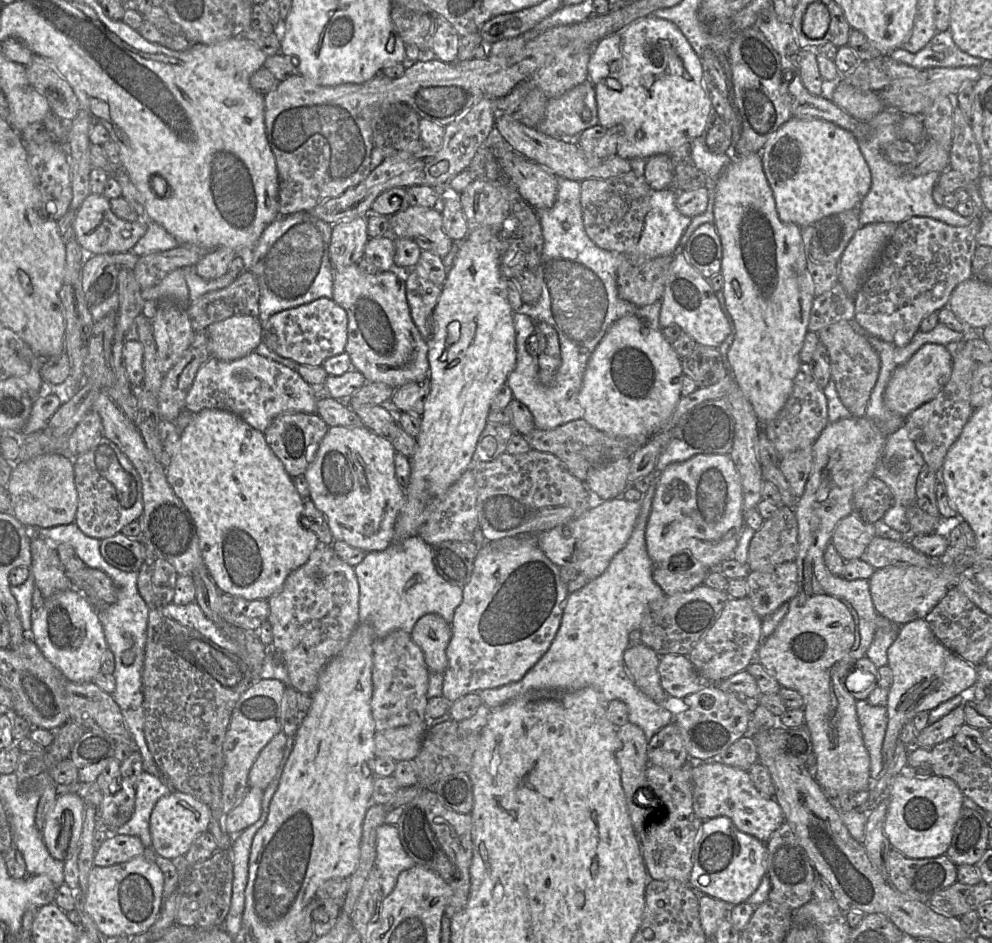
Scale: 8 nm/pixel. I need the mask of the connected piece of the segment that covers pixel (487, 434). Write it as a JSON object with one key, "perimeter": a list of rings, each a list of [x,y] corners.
{"perimeter":[[[487,423],[481,433],[475,452],[473,462],[490,462],[506,452],[506,447],[515,430],[511,424]]]}

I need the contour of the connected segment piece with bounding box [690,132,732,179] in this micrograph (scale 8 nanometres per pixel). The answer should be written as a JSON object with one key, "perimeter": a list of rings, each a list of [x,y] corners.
{"perimeter":[[[706,133],[690,142],[690,159],[692,164],[706,174],[709,179],[717,179],[732,160],[732,155],[716,154],[709,150],[706,145]]]}

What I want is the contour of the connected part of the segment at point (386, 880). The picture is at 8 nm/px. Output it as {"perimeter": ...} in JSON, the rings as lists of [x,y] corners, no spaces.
{"perimeter":[[[404,806],[387,812],[384,823],[377,828],[376,858],[374,867],[379,872],[382,895],[389,895],[395,887],[398,875],[416,863],[405,852],[397,828]]]}

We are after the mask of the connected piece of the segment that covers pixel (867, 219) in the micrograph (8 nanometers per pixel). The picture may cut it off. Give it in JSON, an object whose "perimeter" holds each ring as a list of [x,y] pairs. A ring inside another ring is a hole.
{"perimeter":[[[883,110],[868,121],[871,136],[867,140],[857,140],[860,151],[870,169],[871,187],[860,203],[859,224],[865,226],[878,222],[900,224],[912,217],[928,217],[954,227],[966,227],[972,217],[963,217],[955,210],[938,206],[933,200],[933,188],[941,173],[929,172],[921,176],[911,176],[902,172],[902,167],[890,162],[885,156],[885,148],[900,138],[899,110]]]}

